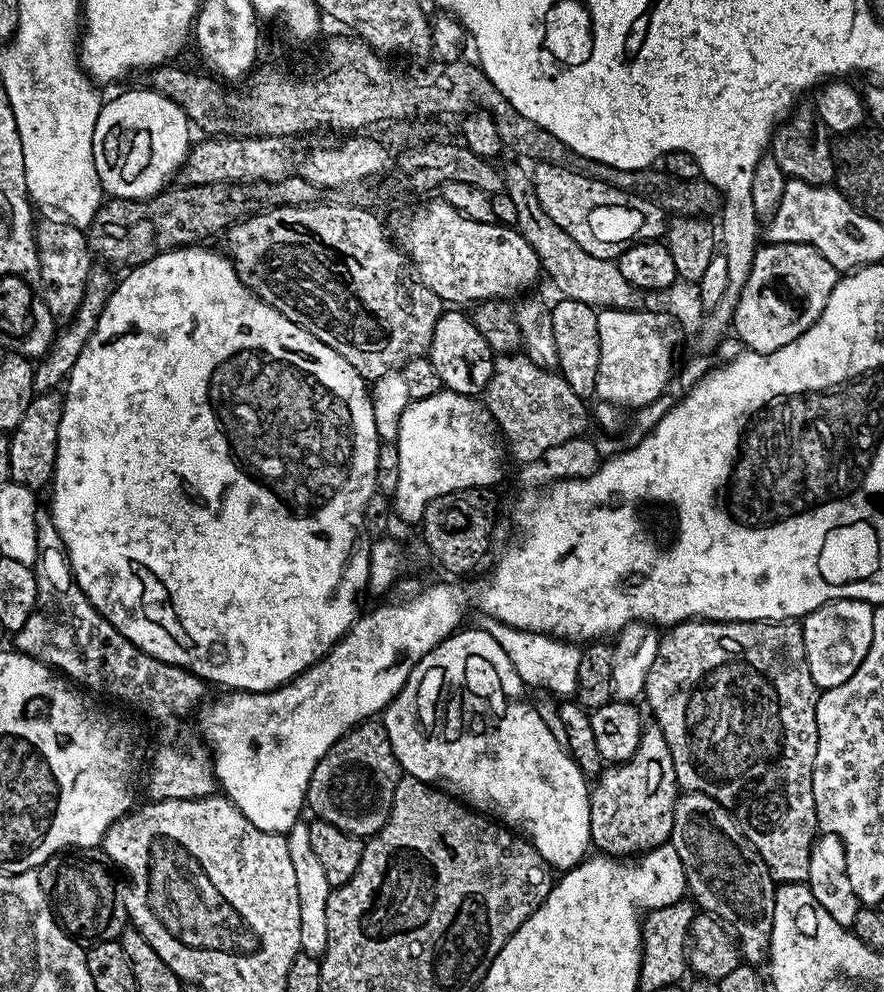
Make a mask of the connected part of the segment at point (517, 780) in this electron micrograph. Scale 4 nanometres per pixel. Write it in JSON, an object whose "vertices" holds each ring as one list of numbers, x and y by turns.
{"vertices":[[483,627,467,628,453,632,437,648,430,650,430,654,423,656,414,666,412,673,408,675,408,681,404,683,400,693,384,709,382,723,386,734,390,738,394,758,400,763,401,773,418,778,422,782,433,786,447,786,451,795,462,798,465,805,471,806,489,817,499,818,509,829,523,834,538,850,538,854,542,854,544,861,552,865,553,869,567,870,575,868,577,864,585,859,586,853,584,851,589,851,592,843,590,802,588,801,590,795,589,781,584,773,580,771,580,767,572,761,572,757,568,755,565,745,556,740,554,734,550,734,550,726,546,726,546,722,542,722,539,707,535,703,531,704,524,697,526,685,524,681,518,678,510,658,506,658,506,650,502,650,502,646,498,646,495,638]]}

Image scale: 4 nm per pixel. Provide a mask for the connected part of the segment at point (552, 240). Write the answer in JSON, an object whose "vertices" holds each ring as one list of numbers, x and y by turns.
{"vertices":[[516,164,503,166,502,173,504,191,510,194,514,207,518,209,518,222,515,227,524,235,526,242,530,242,534,254,538,254,541,269,556,283,559,295,569,300,586,302,597,310,635,309,637,289,633,288,630,282,626,282,626,278,622,278,615,262,594,258,594,254,582,250,582,246,578,246,578,242,574,242,574,238,570,238,570,234,566,234,562,226,554,226,554,222,550,222,546,210,542,210,542,202,538,202,538,194,532,189,531,175,527,171,523,172]]}

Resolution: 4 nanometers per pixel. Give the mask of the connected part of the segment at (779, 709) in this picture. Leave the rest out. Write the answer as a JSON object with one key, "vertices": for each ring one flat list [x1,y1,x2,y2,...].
{"vertices":[[683,620,681,624,671,625,661,635,660,645,658,646,658,654,654,658,654,664,650,666,650,672,646,674,643,699,648,700,648,708,652,711,651,719,662,730,662,734,666,738,666,746,670,746,670,754,674,762,674,770,676,771,676,783,684,792,701,792,710,798,718,801,722,807,729,809,736,818,737,824,740,826,740,833,754,846,754,850,762,858,762,862,766,862,768,873,772,875,772,879,780,884,802,884,807,881,810,874,810,854,812,846,818,839,818,825,816,823,816,807,814,806,814,790,812,789,812,769,816,767,816,755,818,754,818,722,816,721,816,697,818,689,816,683,810,678,810,670,806,666,806,648,804,646,804,630,796,620]]}

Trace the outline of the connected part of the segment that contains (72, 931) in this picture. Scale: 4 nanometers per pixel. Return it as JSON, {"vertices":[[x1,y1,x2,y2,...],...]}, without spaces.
{"vertices":[[61,850,40,865,38,875,60,927,71,939,101,944,107,940,119,940,125,928,129,927,121,877,112,859,102,850]]}

